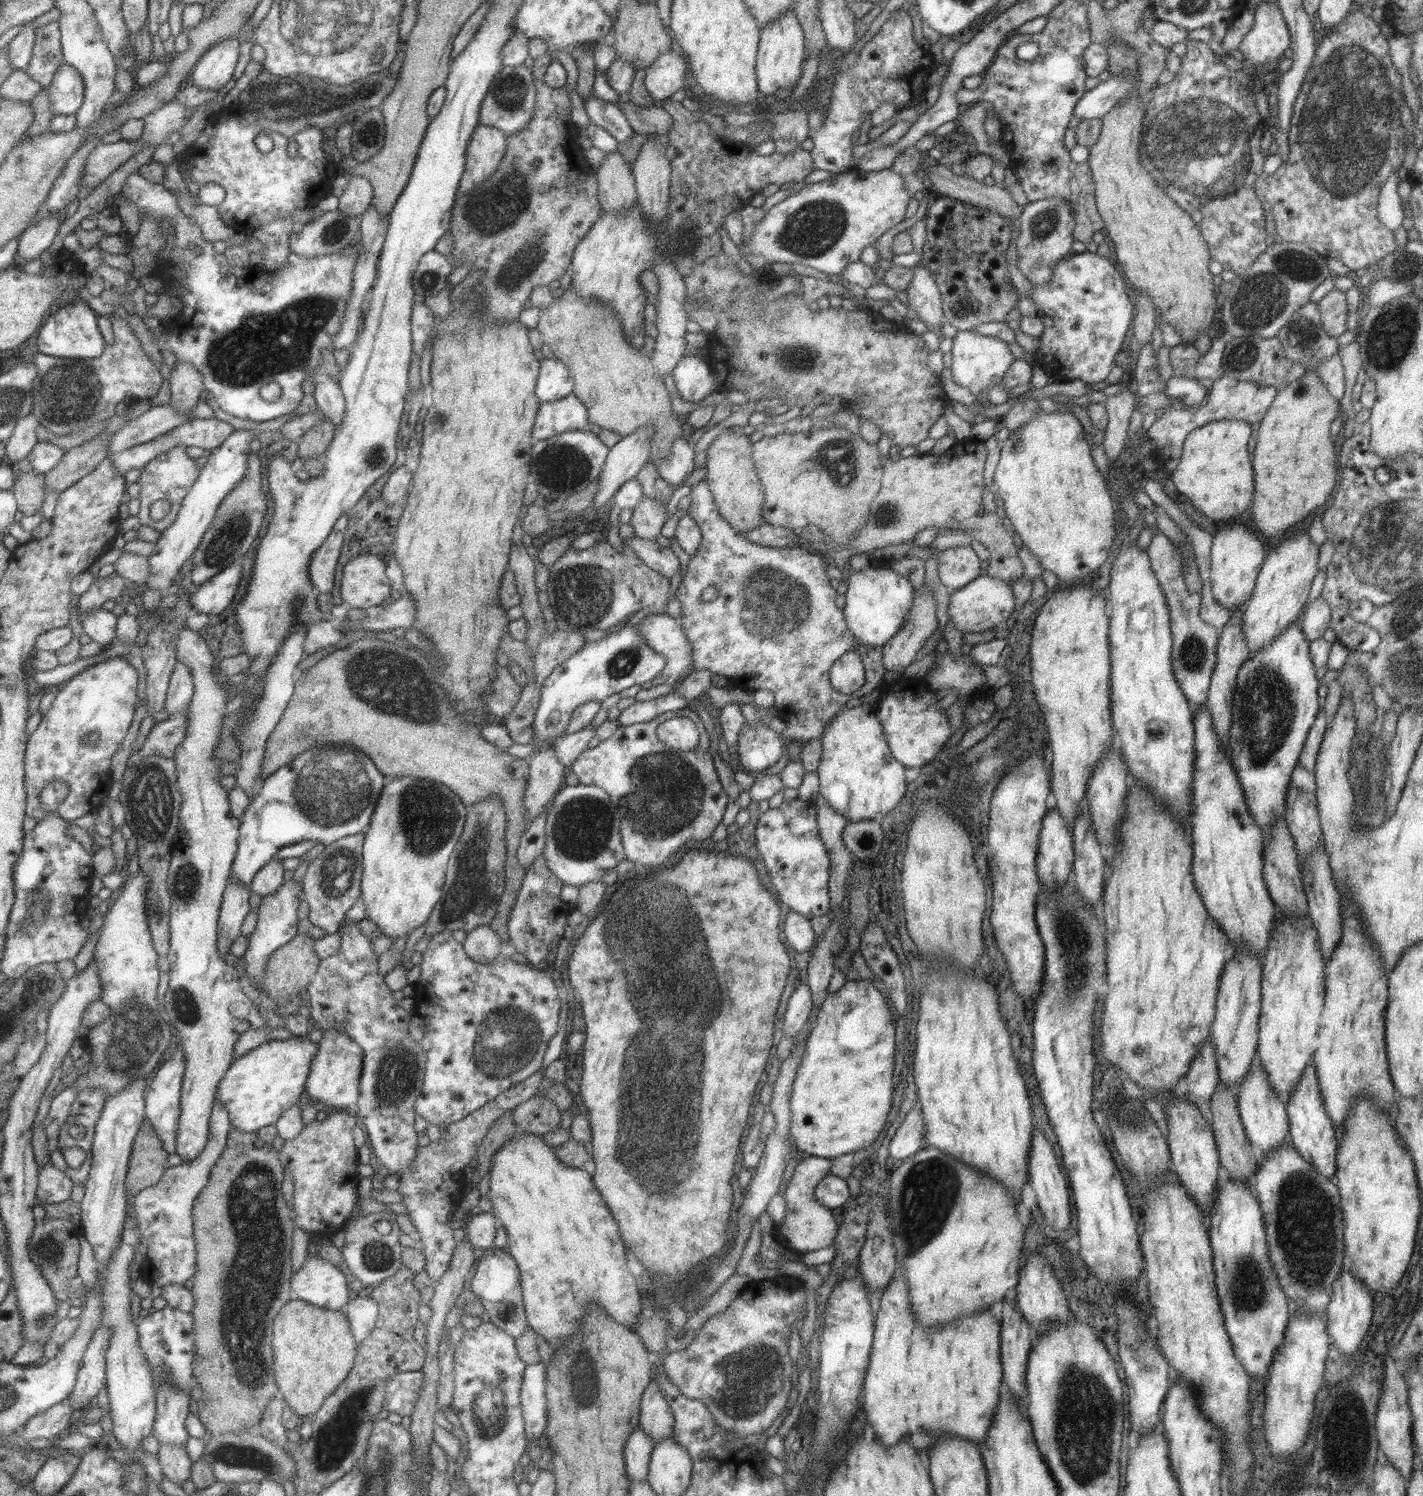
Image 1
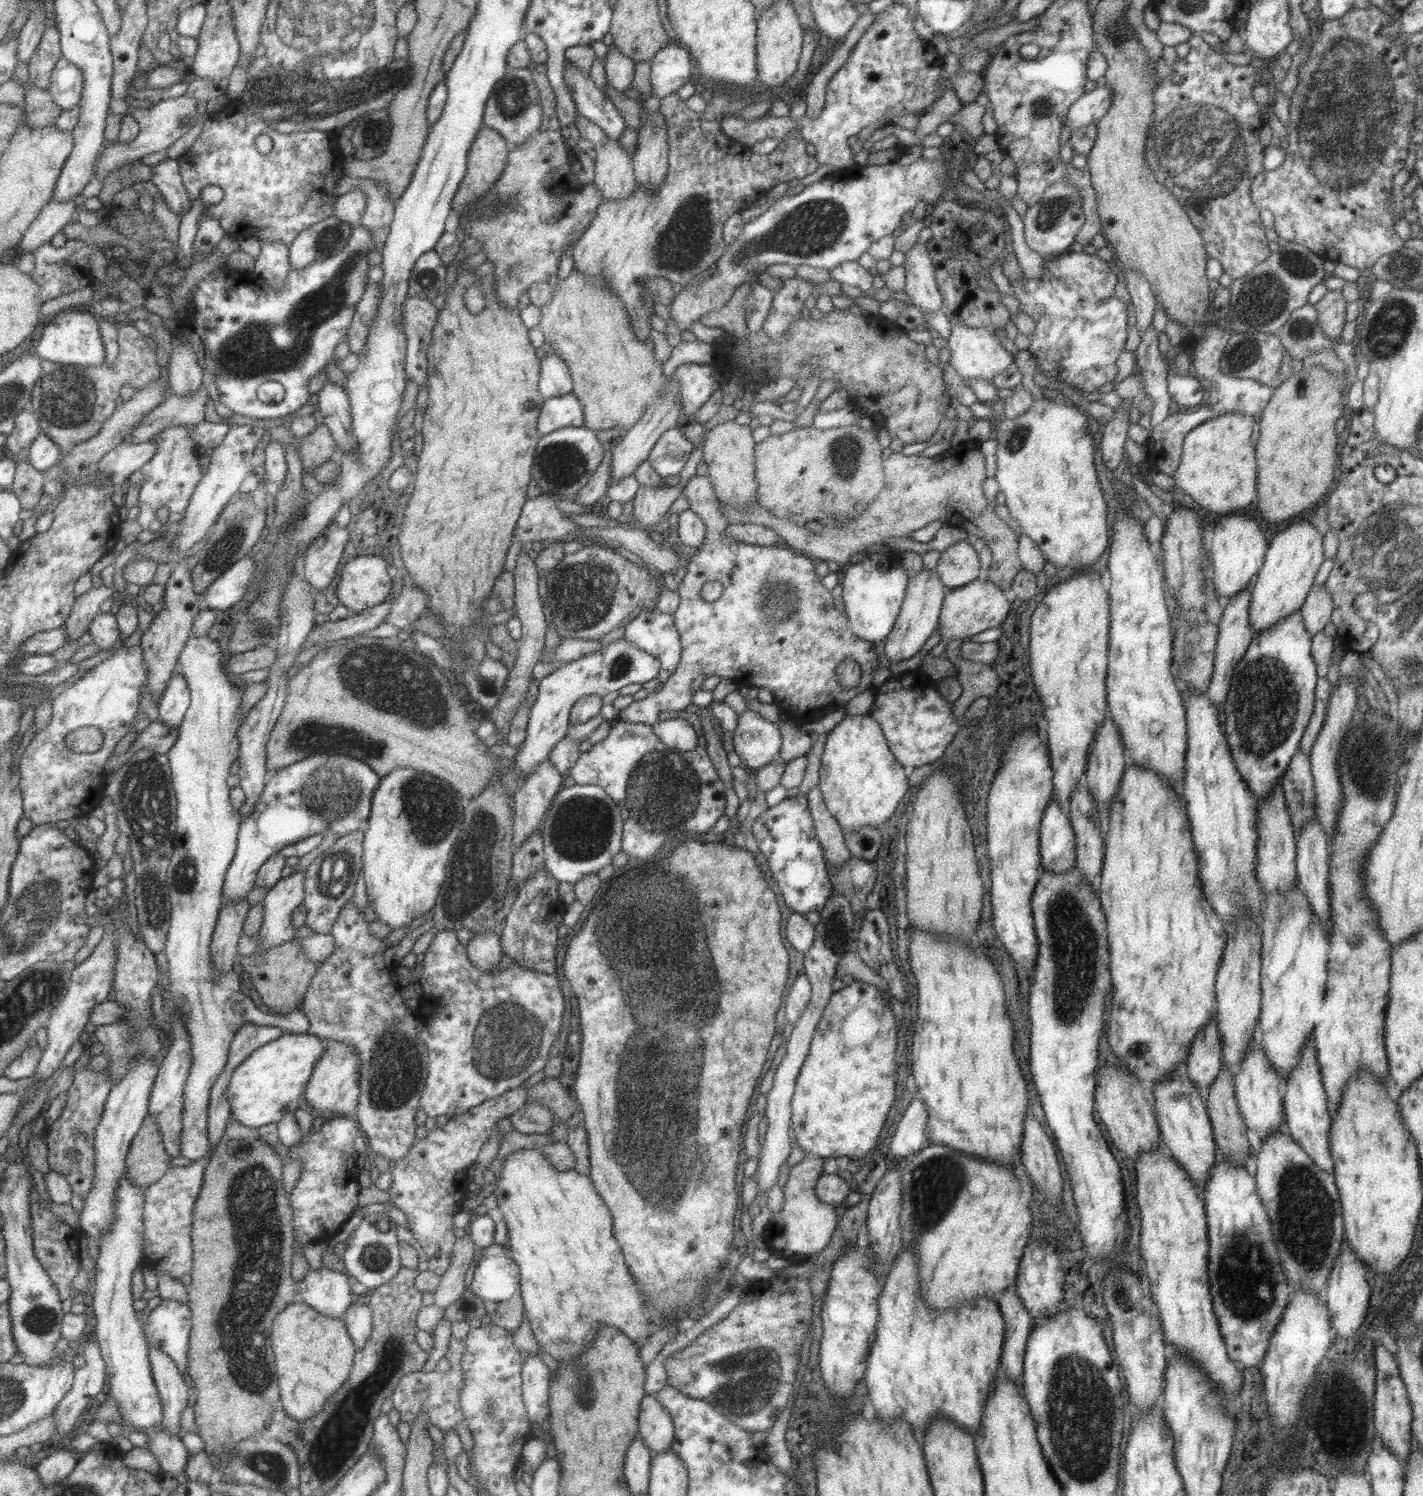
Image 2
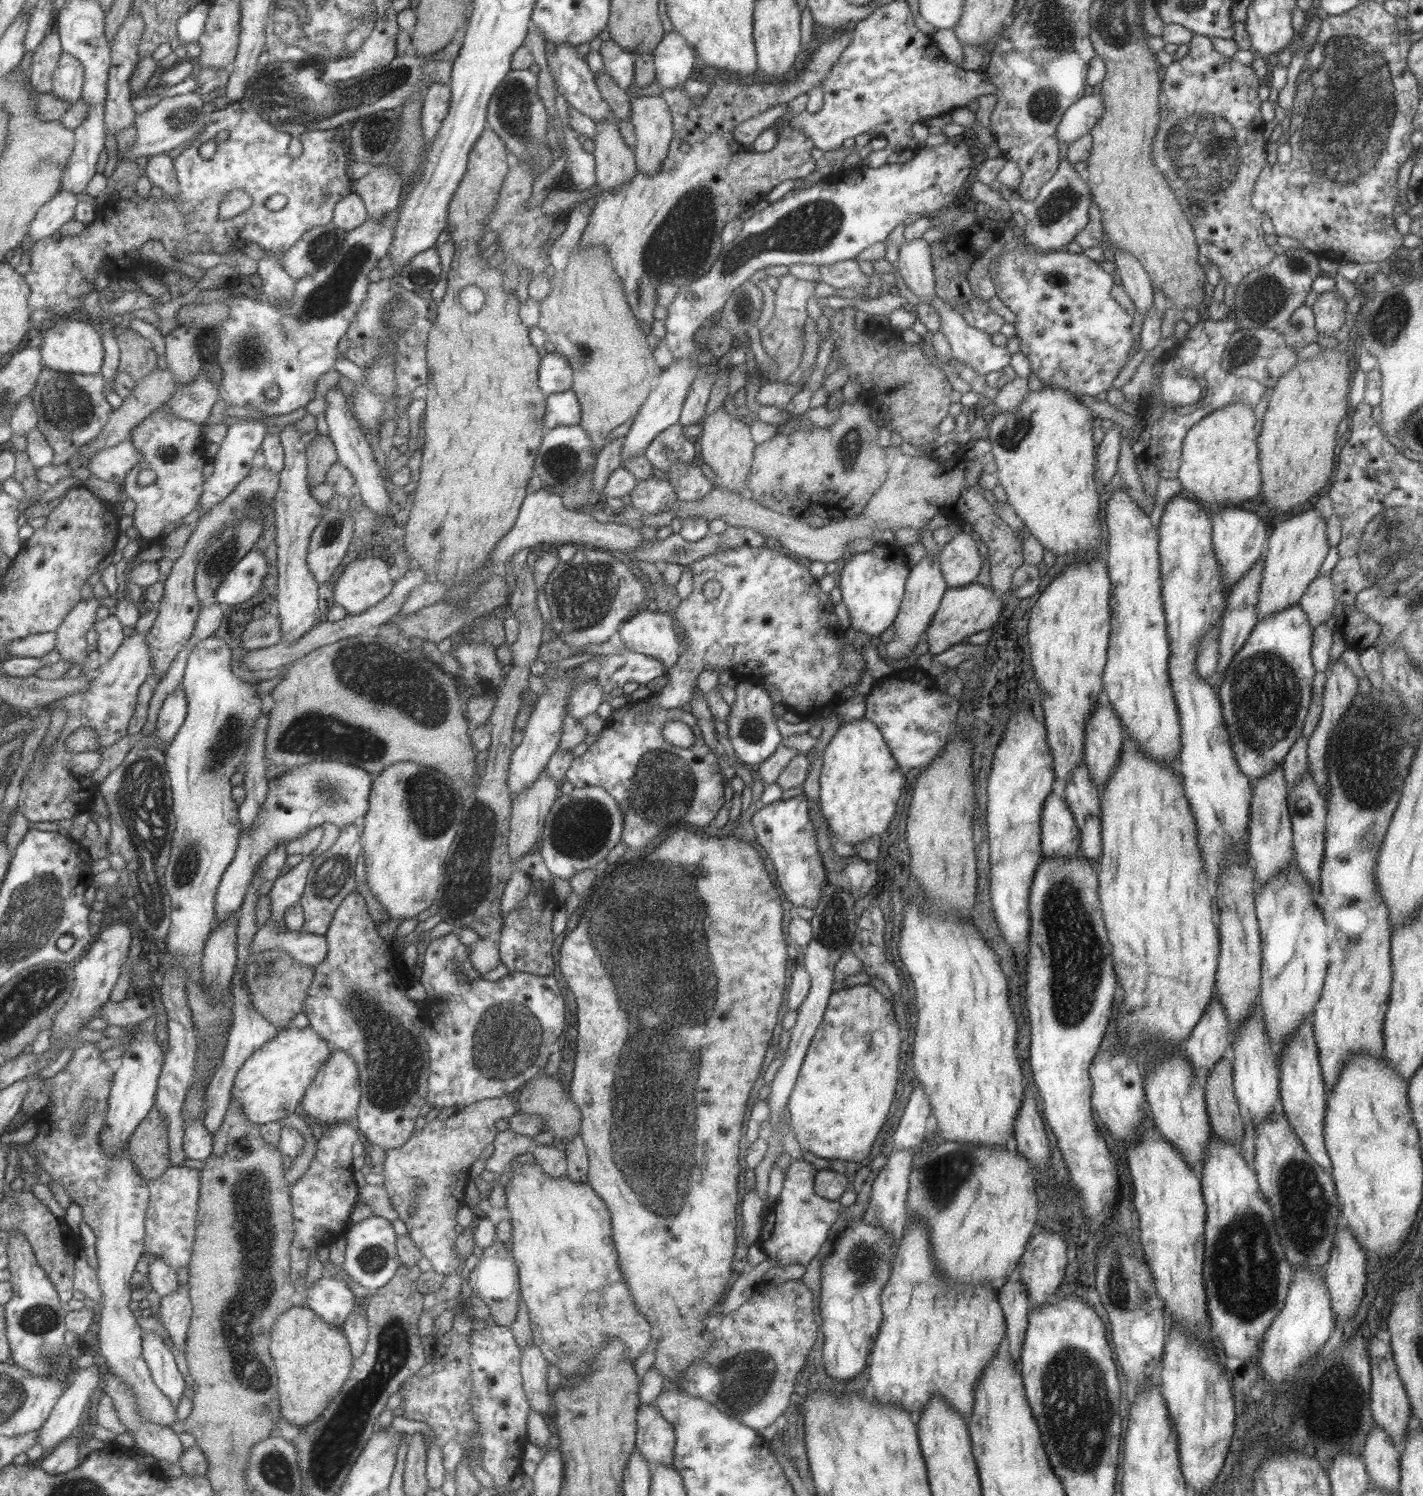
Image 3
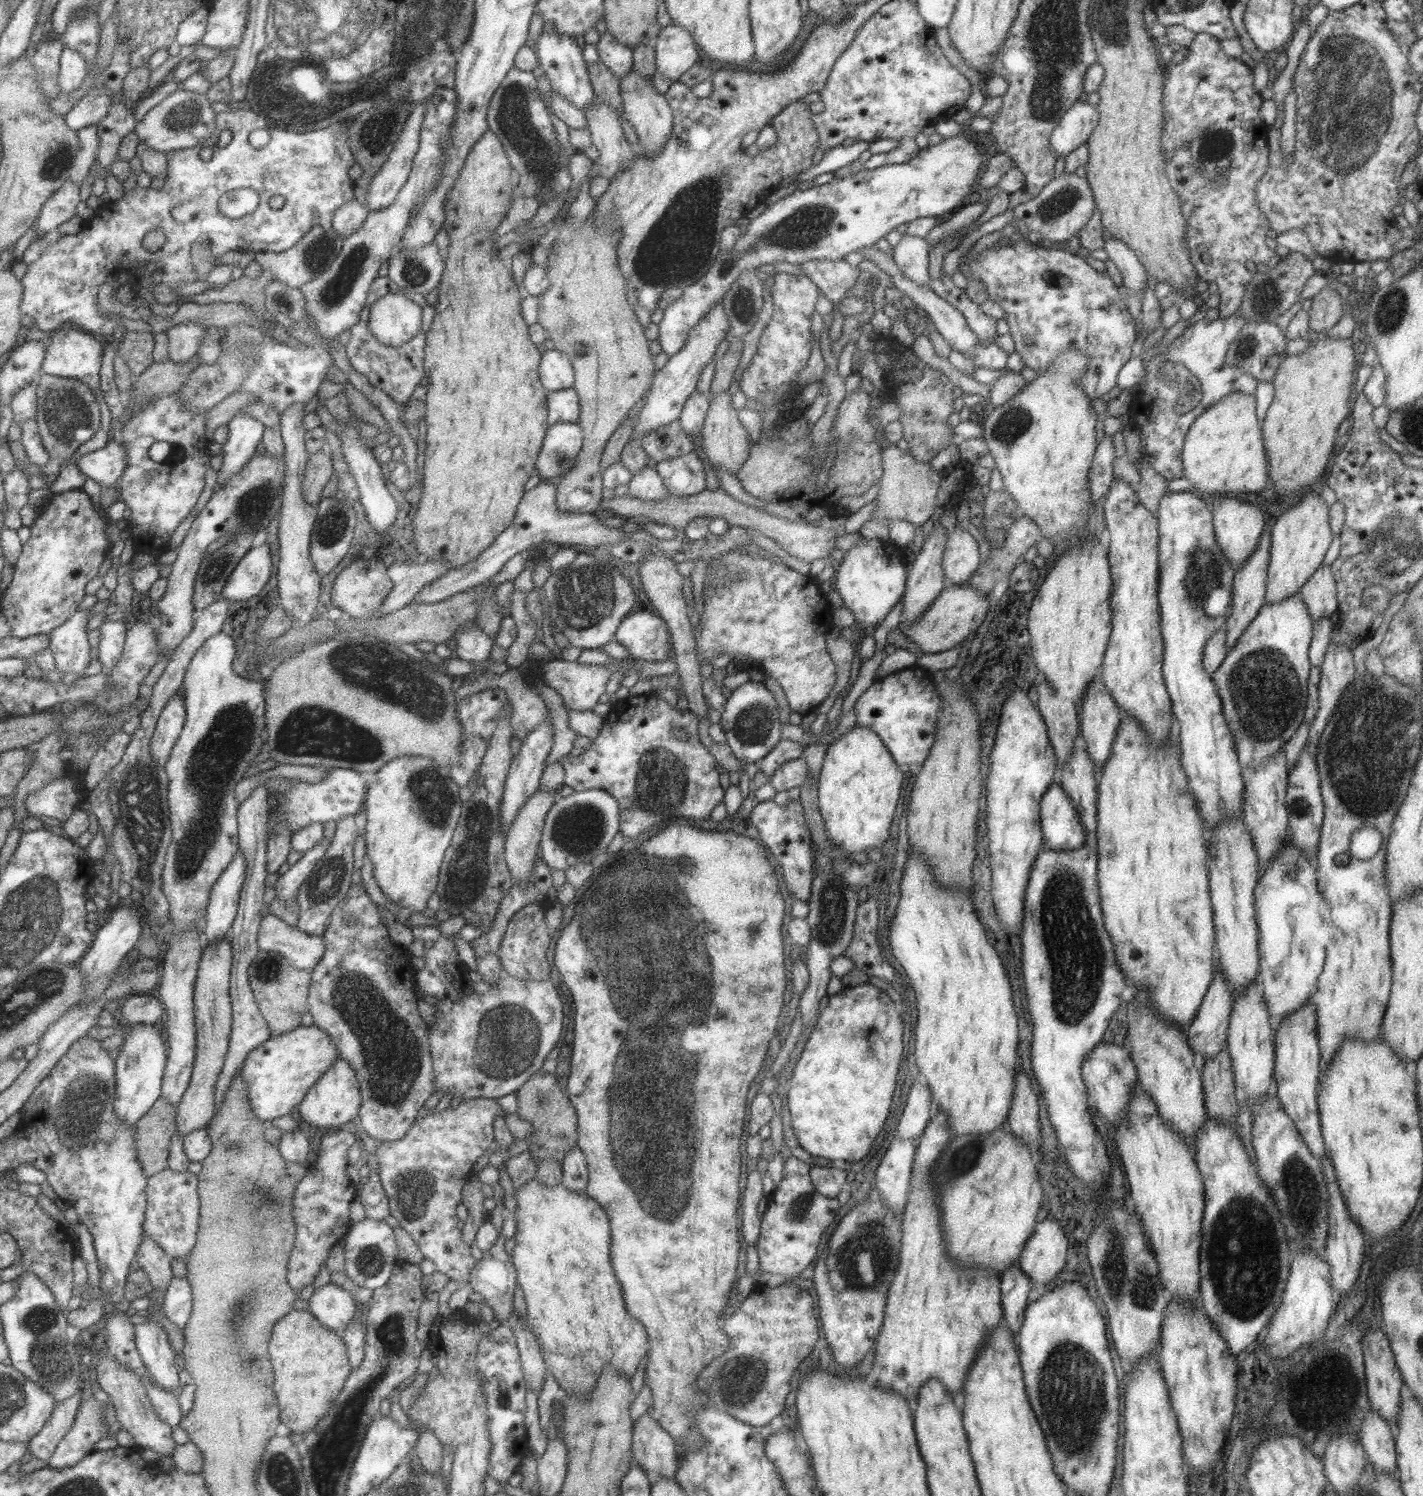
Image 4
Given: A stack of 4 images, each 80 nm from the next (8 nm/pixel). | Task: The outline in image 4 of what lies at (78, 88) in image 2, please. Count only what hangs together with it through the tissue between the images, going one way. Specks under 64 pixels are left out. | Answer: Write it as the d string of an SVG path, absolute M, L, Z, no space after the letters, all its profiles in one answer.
M65 47L60 60L60 85L63 93L76 91L90 73L89 61L71 47Z

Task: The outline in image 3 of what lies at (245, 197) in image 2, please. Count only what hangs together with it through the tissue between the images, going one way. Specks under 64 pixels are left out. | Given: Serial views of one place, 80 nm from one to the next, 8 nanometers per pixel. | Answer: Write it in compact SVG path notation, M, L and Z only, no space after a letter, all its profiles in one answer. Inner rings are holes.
M243 98L237 103L231 102L224 109L216 109L216 111L213 111L208 115L208 127L203 131L203 134L200 134L198 137L196 137L191 145L185 148L178 157L174 158L175 169L177 169L177 177L179 177L179 187L181 187L179 188L179 196L177 196L177 198L171 198L171 196L163 194L160 200L158 202L155 202L155 198L153 198L153 196L145 199L143 198L143 196L139 196L139 194L135 193L135 195L131 196L131 198L121 198L116 200L117 202L115 202L115 208L113 208L112 218L111 212L107 212L107 208L103 208L103 210L99 212L97 220L95 220L95 222L93 222L91 226L89 226L89 229L84 228L83 231L78 235L57 238L47 237L43 238L43 240L39 240L39 242L36 242L32 246L30 271L26 273L24 277L25 280L29 283L29 286L32 288L32 294L31 298L29 298L29 301L31 302L31 309L33 309L33 311L46 310L48 314L47 318L54 322L76 317L90 319L89 315L84 312L84 310L87 308L83 307L83 304L81 304L81 299L83 299L83 297L87 296L88 294L91 294L91 292L95 290L94 282L97 282L97 280L99 280L99 276L101 276L101 274L105 274L113 280L123 278L131 278L132 280L134 280L133 274L135 274L136 270L143 268L145 272L154 276L155 279L157 279L158 281L162 281L163 275L165 275L165 273L169 272L170 270L175 269L179 271L179 269L176 269L174 267L165 267L163 266L163 264L161 264L161 262L159 262L159 260L146 257L142 253L141 247L143 247L145 243L149 242L149 240L161 240L161 242L163 242L164 244L165 249L168 251L168 254L171 255L173 258L177 256L177 252L192 252L193 254L197 254L197 252L202 252L200 247L201 245L203 245L203 243L209 243L212 248L217 248L217 246L221 245L229 245L233 249L235 249L236 252L244 250L247 246L249 246L249 243L253 243L263 247L266 251L272 250L273 252L284 253L285 251L289 250L289 247L293 247L293 244L296 244L296 241L300 239L300 237L304 235L305 232L308 232L311 228L325 226L332 222L333 208L335 208L336 205L340 203L340 201L344 199L345 196L351 194L349 192L349 178L347 178L345 170L347 170L349 160L351 160L352 157L351 150L349 150L345 146L345 136L343 135L343 128L339 128L339 126L337 126L337 128L330 128L327 130L317 129L303 131L298 136L298 139L300 140L302 146L302 150L300 153L301 155L297 156L297 158L291 158L291 156L289 156L289 140L291 140L291 132L279 130L278 128L275 128L273 124L269 124L267 120L263 120L263 118L261 118L261 114L257 114L257 112L253 110L253 106L251 106L251 102L249 99ZM221 130L225 130L228 132L228 138L225 141L217 144L217 149L210 159L203 160L203 158L200 158L199 148L201 148L201 146L203 146L205 142L209 142L209 140L215 140L215 138L217 138L217 134L219 134ZM237 190L245 190L245 192L249 192L249 194L251 194L251 198L253 198L253 206L251 206L249 210L245 211L245 213L241 214L241 216L237 216L237 219L224 220L220 216L221 202L223 202L223 200L225 200L225 198L227 198L227 196L231 194L231 192ZM275 194L284 195L288 200L285 208L281 209L278 212L273 212L273 210L269 210L269 208L265 206L265 204L267 204L267 200L269 200L269 197Z

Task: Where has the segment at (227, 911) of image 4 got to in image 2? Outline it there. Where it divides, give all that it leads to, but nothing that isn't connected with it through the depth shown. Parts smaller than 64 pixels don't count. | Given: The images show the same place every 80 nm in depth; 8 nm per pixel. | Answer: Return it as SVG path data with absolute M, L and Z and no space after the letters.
M313 754L271 774L256 809L243 819L236 857L229 867L223 888L224 903L247 899L256 887L260 868L289 844L303 840L306 836L323 835L327 829L332 830L338 838L363 829L370 813L371 797L379 780L381 778L363 762L339 754Z

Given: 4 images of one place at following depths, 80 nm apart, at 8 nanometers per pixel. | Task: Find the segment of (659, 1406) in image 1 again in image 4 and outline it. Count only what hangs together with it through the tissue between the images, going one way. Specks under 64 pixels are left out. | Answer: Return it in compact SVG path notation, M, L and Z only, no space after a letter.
M643 1413L632 1426L632 1460L645 1472L655 1472L662 1478L674 1478L678 1467L678 1453L675 1441L647 1413Z

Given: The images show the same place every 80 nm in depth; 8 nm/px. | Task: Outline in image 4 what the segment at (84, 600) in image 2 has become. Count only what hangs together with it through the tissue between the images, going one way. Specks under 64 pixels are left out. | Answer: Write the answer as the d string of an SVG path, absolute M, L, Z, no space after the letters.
M89 609L77 611L65 624L50 633L50 650L55 654L56 668L62 676L75 673L81 677L94 659L87 632L90 618Z

